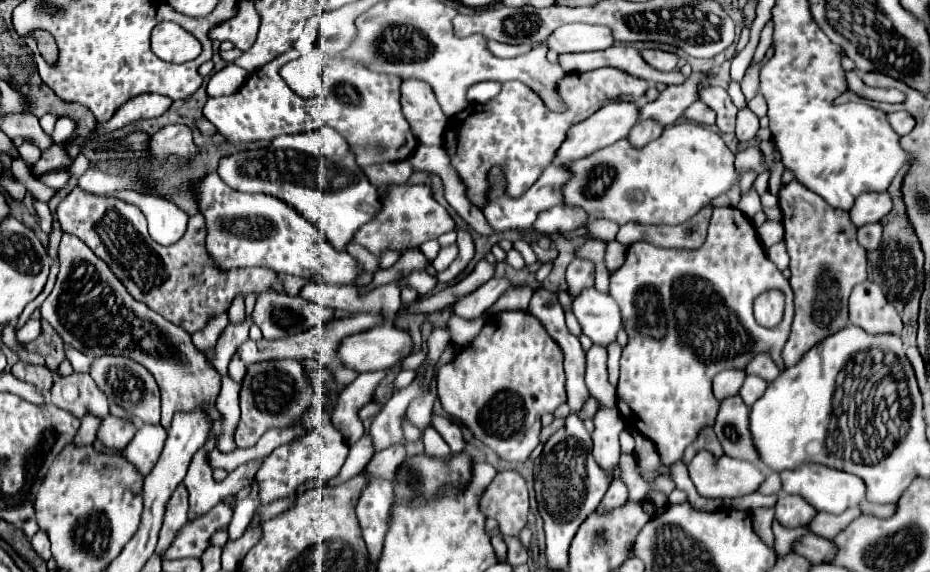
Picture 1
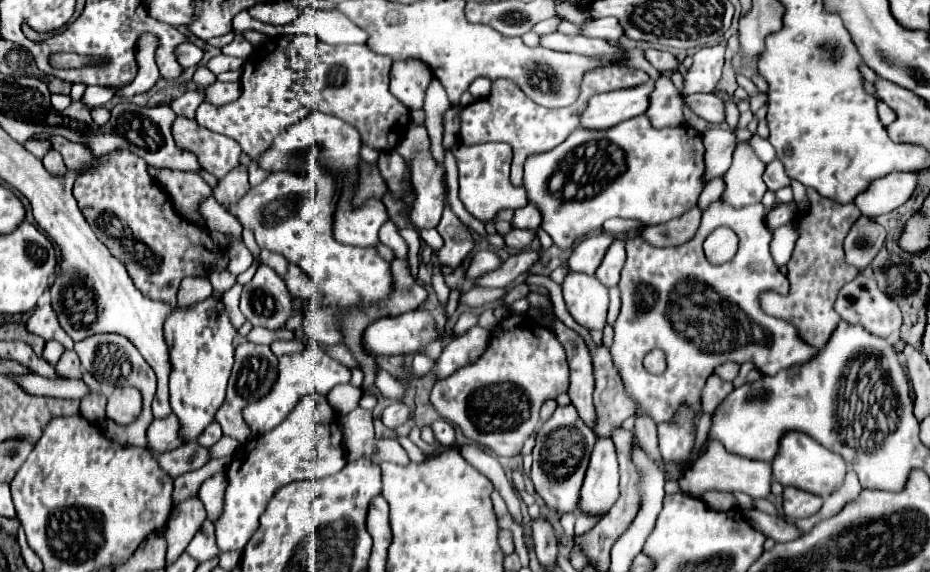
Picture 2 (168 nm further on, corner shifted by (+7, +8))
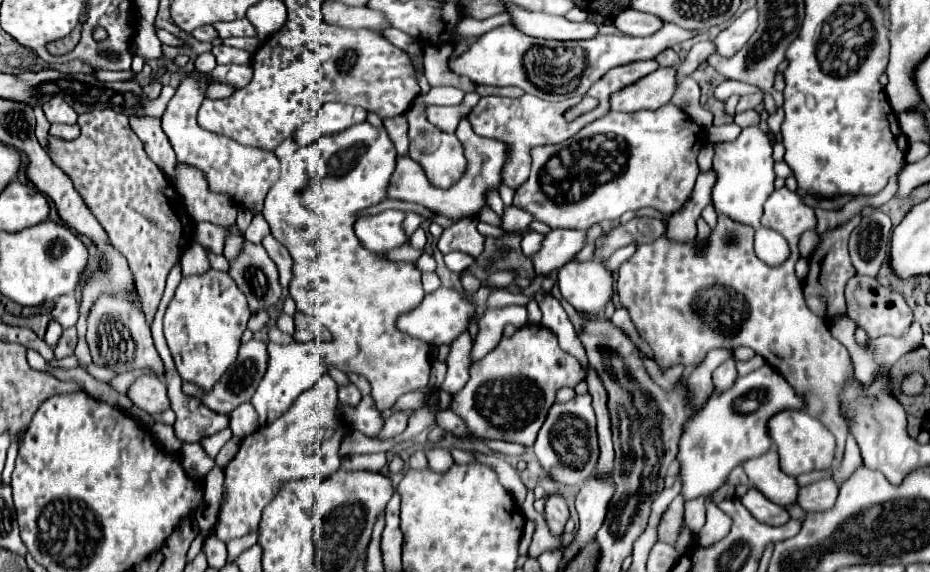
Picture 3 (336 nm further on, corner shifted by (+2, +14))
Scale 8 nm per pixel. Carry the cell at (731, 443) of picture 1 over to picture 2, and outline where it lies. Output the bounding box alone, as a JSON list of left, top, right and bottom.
[700,374,732,414]

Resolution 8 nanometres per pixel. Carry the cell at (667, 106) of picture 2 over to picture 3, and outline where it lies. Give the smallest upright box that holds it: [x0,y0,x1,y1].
[677,42,715,84]

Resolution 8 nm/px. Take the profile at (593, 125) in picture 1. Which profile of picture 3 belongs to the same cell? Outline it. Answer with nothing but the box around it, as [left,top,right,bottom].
[611,68,675,112]

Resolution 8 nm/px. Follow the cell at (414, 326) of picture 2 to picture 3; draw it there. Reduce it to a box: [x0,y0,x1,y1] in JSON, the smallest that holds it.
[395,288,475,346]

